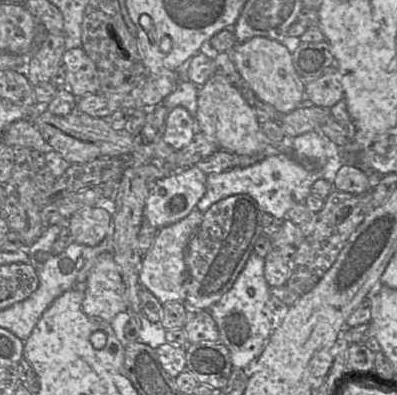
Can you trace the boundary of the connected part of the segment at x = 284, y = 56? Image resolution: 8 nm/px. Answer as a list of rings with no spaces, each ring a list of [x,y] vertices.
[[[260,36],[237,43],[231,52],[238,72],[254,94],[282,114],[296,109],[304,96],[304,81],[294,68],[292,55],[282,42]]]

